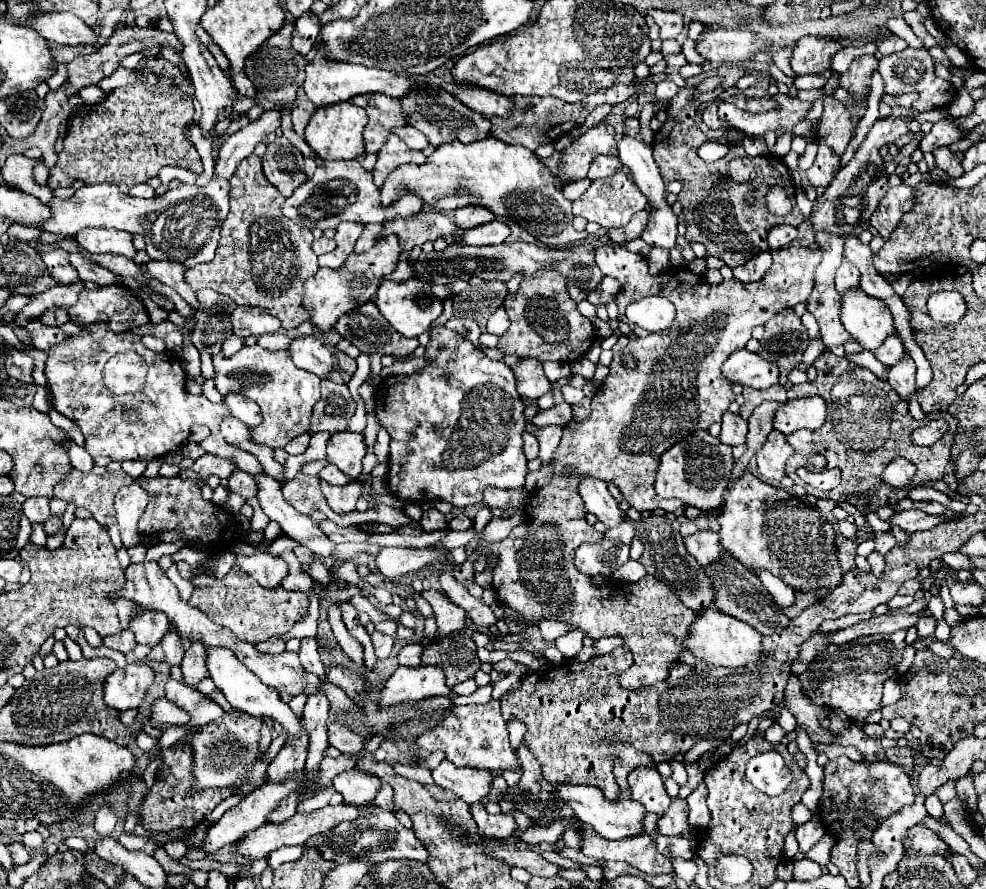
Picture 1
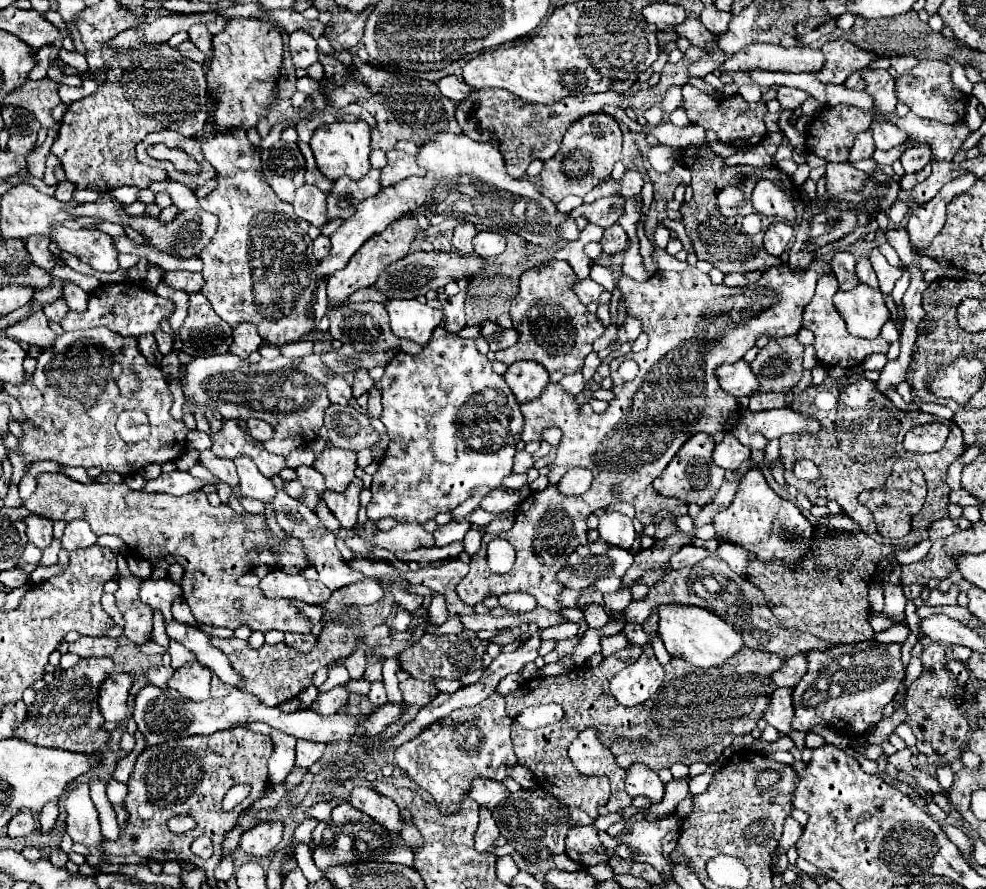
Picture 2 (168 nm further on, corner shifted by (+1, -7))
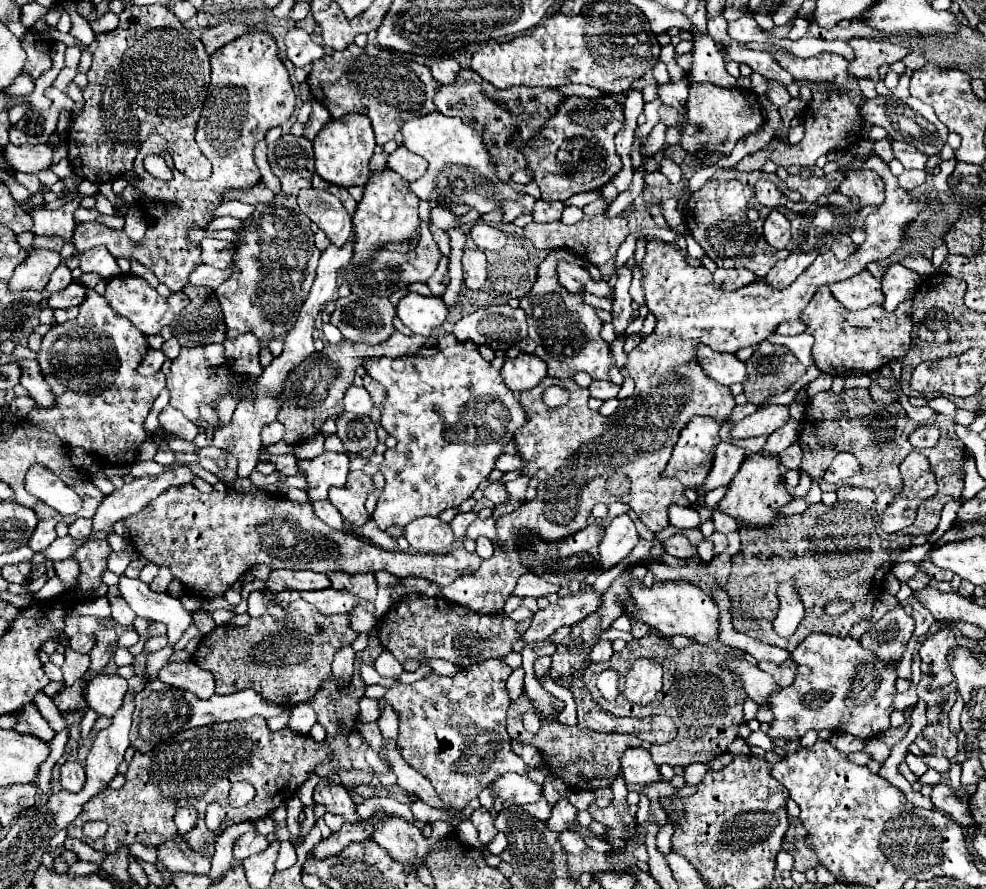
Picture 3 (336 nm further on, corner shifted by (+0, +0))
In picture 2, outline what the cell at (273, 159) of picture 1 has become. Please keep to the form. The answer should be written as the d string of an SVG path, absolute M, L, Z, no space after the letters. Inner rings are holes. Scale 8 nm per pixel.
M279 140L277 144L273 144L271 148L261 150L261 162L263 162L263 172L265 172L265 180L269 182L269 186L275 190L275 194L283 200L283 202L293 202L295 198L295 190L305 184L305 158L297 146L297 142L283 142Z

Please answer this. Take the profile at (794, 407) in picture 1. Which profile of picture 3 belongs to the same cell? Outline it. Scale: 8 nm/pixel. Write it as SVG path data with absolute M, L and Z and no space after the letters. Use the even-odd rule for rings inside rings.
M766 405L760 407L756 413L742 419L732 429L732 437L746 439L746 437L758 437L758 435L770 435L778 431L786 421L790 419L786 405Z

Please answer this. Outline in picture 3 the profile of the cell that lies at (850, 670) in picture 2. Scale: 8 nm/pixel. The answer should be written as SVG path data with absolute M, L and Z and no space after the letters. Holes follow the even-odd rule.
M812 633L790 655L798 665L792 685L774 693L774 721L768 731L772 739L802 737L808 729L828 729L834 733L852 733L856 737L876 737L890 729L892 697L896 693L896 663L882 661L878 655L852 637L834 637Z

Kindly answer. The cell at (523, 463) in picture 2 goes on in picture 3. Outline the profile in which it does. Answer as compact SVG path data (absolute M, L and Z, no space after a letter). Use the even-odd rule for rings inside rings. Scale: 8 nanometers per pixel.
M502 455L496 461L496 469L504 471L504 473L514 471L514 469L522 469L522 465L524 465L524 459L520 455Z

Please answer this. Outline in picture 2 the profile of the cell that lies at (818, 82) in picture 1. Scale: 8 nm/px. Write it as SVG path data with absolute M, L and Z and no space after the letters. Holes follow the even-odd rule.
M787 86L777 88L777 100L781 104L781 112L783 110L797 110L805 98L809 98L809 94L803 90L787 88Z

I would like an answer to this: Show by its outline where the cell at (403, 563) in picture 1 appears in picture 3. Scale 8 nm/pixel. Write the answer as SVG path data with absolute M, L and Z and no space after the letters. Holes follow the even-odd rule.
M322 589L322 591L302 591L302 599L312 603L320 613L334 615L334 613L348 613L352 611L360 601L356 595L338 591L338 589Z

